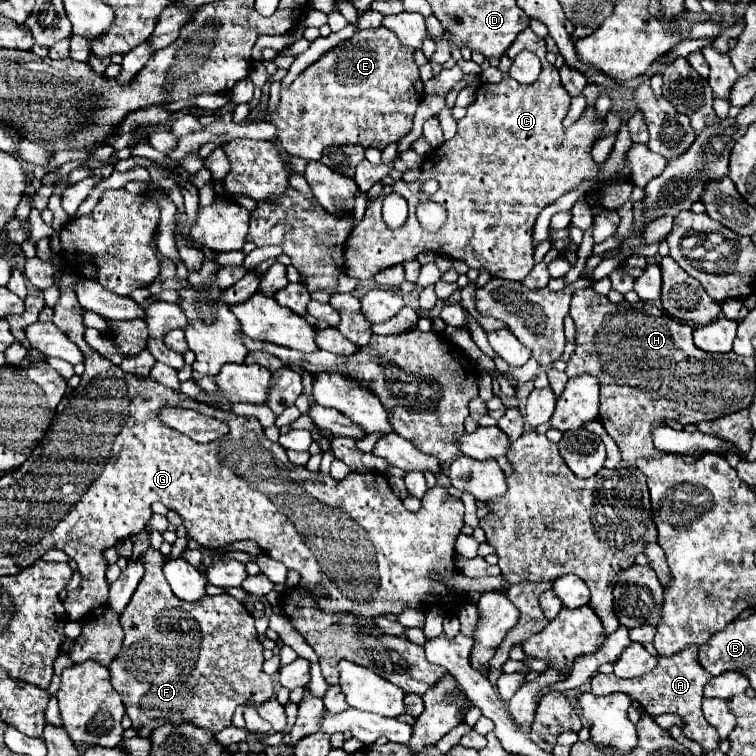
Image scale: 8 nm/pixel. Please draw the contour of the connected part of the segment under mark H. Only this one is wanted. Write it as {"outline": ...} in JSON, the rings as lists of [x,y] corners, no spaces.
{"outline":[[[591,288],[577,290],[571,300],[571,318],[575,322],[575,352],[567,360],[567,376],[593,374],[601,382],[601,410],[599,422],[617,442],[627,466],[635,466],[639,456],[651,460],[659,458],[653,450],[651,430],[663,420],[677,420],[685,424],[697,424],[701,420],[721,418],[737,410],[749,408],[755,392],[755,358],[741,358],[735,352],[729,354],[705,354],[697,350],[691,340],[693,328],[665,316],[651,302],[619,302],[611,304],[605,296],[595,294]]]}

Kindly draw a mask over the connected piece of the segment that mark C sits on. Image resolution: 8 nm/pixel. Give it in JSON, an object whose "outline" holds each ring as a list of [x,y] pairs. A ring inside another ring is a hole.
{"outline":[[[531,28],[515,38],[498,65],[503,80],[499,84],[482,83],[477,87],[477,98],[467,108],[467,116],[459,120],[457,134],[425,156],[419,180],[399,180],[393,186],[383,186],[379,198],[367,204],[365,218],[353,228],[345,244],[347,276],[367,280],[387,266],[413,260],[417,254],[429,250],[461,260],[475,270],[487,268],[491,278],[521,282],[531,272],[535,266],[535,220],[539,212],[561,194],[597,174],[599,166],[591,158],[591,146],[605,124],[595,118],[595,108],[587,108],[571,128],[563,128],[561,122],[569,110],[571,98],[561,90],[559,72],[545,60],[545,54],[545,40]],[[521,50],[535,52],[543,64],[539,78],[527,86],[509,75],[514,57]],[[431,178],[439,182],[433,200],[447,210],[447,222],[439,232],[423,230],[415,218],[415,208],[423,200],[419,198],[419,186]],[[389,192],[397,192],[409,204],[409,218],[397,230],[391,230],[381,218],[381,204]]]}

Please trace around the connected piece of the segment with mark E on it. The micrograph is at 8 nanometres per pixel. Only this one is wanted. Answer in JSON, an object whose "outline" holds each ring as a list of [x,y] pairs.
{"outline":[[[383,26],[355,32],[341,46],[333,48],[321,60],[305,68],[289,88],[281,88],[277,110],[265,110],[261,120],[271,122],[277,128],[277,140],[289,156],[299,156],[305,160],[319,160],[323,148],[331,144],[359,144],[363,148],[383,150],[391,142],[397,142],[411,132],[415,110],[425,94],[413,54],[415,48],[403,46],[397,36]]]}

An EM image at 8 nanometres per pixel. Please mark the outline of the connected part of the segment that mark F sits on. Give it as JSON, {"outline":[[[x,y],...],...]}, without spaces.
{"outline":[[[149,548],[143,554],[145,576],[139,582],[135,594],[131,596],[127,608],[121,612],[119,622],[125,632],[123,650],[109,666],[111,684],[121,694],[127,716],[133,720],[133,728],[139,736],[149,736],[153,728],[165,722],[189,720],[201,728],[211,728],[221,732],[231,724],[233,712],[237,706],[245,704],[263,704],[275,694],[275,682],[263,672],[263,646],[257,640],[257,630],[253,616],[247,608],[229,594],[209,596],[205,594],[197,602],[179,600],[165,582],[163,576],[163,556]]]}

